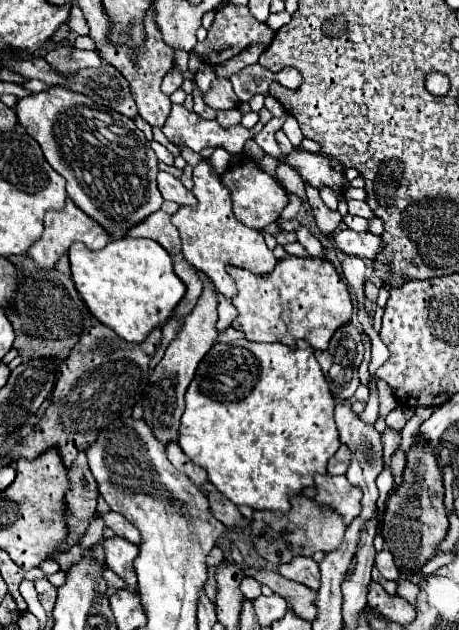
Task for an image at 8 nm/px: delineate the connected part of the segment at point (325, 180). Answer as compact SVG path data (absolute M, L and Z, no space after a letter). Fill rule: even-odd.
M293 147L291 154L287 156L287 162L299 170L301 178L307 184L315 188L329 186L341 198L341 190L347 186L347 180L345 174L333 168L331 158L327 158L325 154L313 154L299 147L296 149Z

